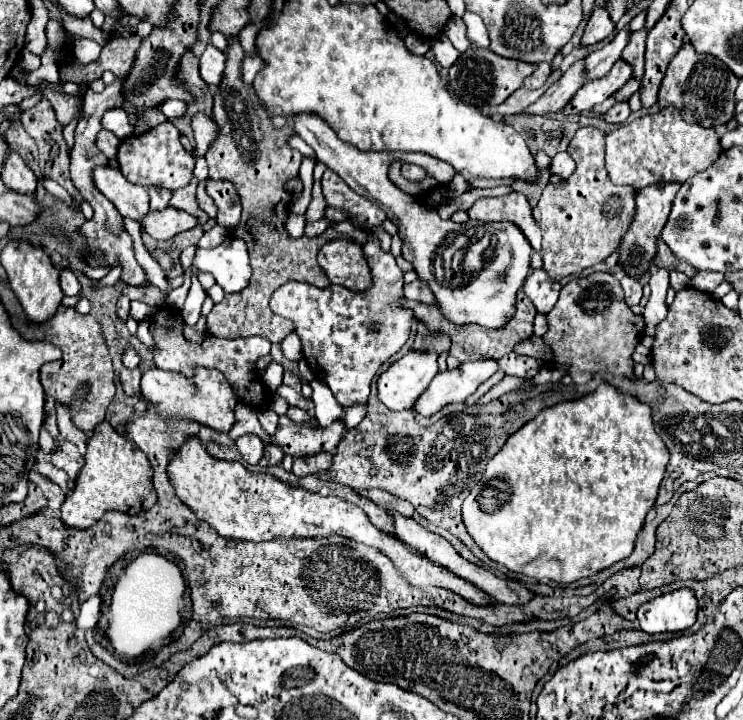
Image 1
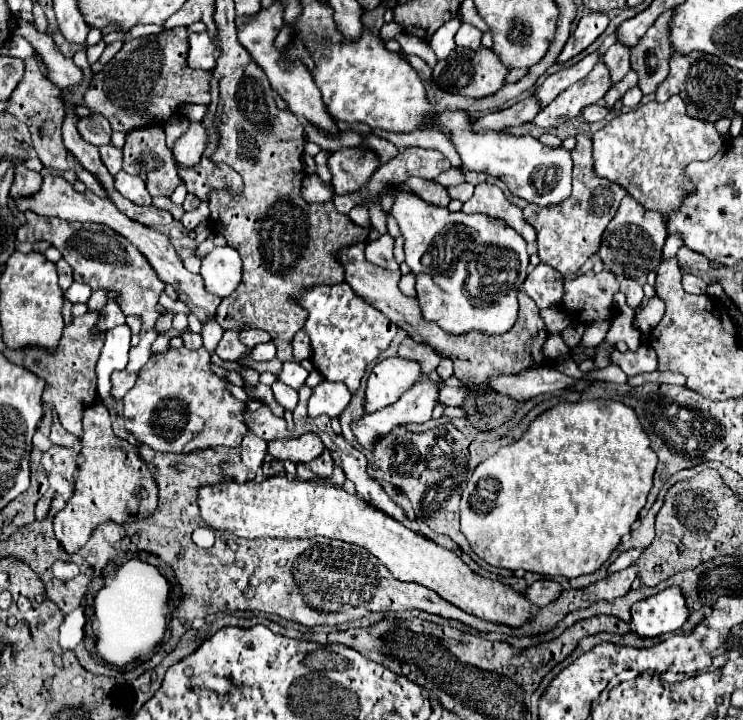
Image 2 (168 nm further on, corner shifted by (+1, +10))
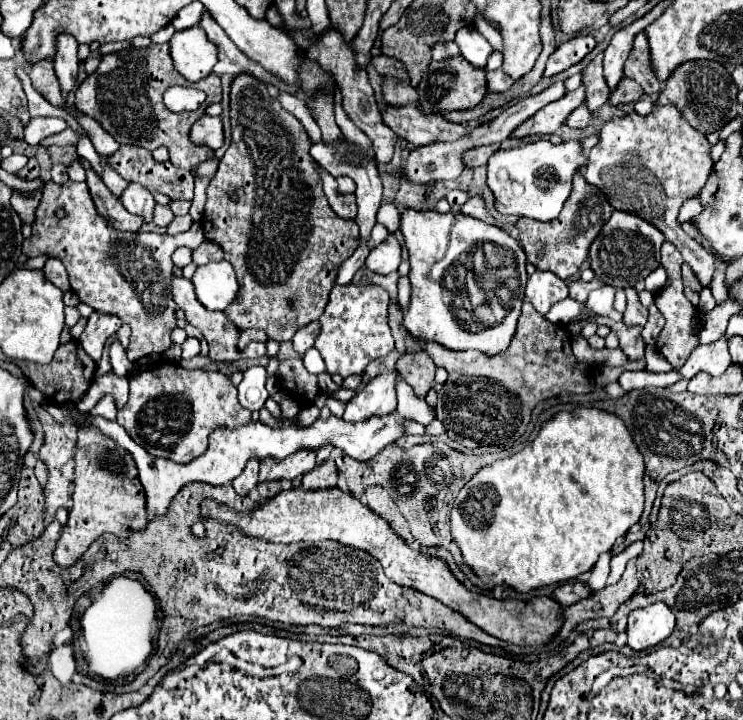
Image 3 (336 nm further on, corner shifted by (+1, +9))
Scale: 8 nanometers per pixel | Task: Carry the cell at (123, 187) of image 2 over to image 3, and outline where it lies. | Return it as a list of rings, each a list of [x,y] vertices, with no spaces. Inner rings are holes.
[[[131,182],[123,194],[121,194],[121,204],[131,212],[131,214],[139,214],[145,218],[145,222],[153,220],[153,208],[155,208],[155,200],[151,196],[149,190],[145,190],[143,186],[139,186],[137,182]]]

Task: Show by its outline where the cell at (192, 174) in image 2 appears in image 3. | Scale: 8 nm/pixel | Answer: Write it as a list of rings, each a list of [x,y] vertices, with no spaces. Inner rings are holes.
[[[149,44],[147,48],[129,46],[115,54],[105,54],[99,68],[89,74],[75,90],[75,106],[93,116],[119,144],[135,144],[147,150],[167,146],[171,162],[177,168],[195,170],[201,162],[213,158],[207,146],[195,146],[189,140],[191,126],[205,114],[205,108],[221,100],[221,82],[215,72],[199,82],[187,82],[171,62],[169,44]],[[169,86],[195,86],[207,94],[207,100],[193,112],[175,114],[163,104],[163,94]]]

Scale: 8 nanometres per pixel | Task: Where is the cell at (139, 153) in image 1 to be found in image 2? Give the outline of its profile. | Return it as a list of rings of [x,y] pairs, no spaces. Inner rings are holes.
[[[191,123],[189,129],[175,141],[173,157],[183,167],[193,167],[199,163],[207,147],[207,131],[201,123]]]

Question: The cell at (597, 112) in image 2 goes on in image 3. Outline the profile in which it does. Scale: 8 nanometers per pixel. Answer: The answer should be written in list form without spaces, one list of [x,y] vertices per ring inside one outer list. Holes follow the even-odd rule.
[[[579,106],[567,118],[567,126],[571,126],[571,128],[585,128],[589,124],[589,120],[591,120],[591,110],[587,110],[587,106]]]

